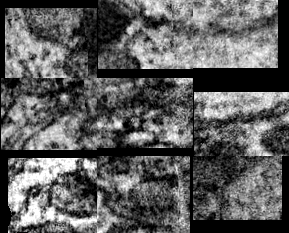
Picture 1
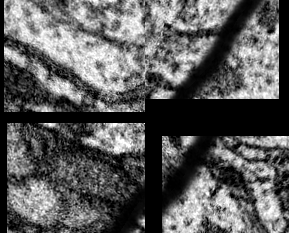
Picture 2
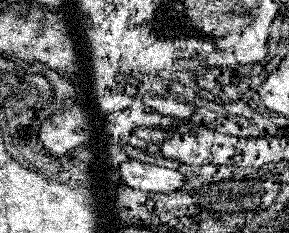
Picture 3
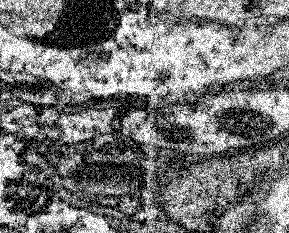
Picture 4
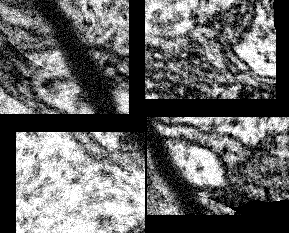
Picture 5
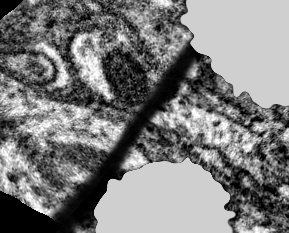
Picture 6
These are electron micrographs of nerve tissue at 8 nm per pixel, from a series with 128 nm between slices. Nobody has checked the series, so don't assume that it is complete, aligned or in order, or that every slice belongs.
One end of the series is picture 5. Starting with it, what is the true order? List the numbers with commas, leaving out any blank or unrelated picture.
5, 3, 6, 4, 1, 2

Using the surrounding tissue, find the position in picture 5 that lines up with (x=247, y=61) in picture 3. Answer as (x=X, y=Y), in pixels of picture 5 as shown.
(x=234, y=35)

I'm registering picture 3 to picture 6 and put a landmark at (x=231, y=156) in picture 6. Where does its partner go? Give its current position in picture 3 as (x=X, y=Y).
(x=244, y=134)

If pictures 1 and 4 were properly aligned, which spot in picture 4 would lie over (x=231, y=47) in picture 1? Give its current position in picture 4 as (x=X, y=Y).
(x=222, y=50)

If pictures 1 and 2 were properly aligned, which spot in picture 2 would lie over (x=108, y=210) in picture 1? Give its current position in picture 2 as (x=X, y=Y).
(x=168, y=231)

